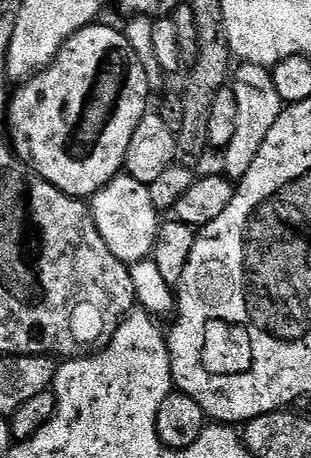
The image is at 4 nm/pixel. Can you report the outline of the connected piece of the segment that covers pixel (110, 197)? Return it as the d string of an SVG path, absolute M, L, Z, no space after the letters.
M118 176L92 195L90 209L102 240L106 240L106 248L110 248L118 260L131 264L141 262L151 255L156 247L156 232L160 229L161 219L154 208L154 200L150 200L150 192L145 183L131 176Z

